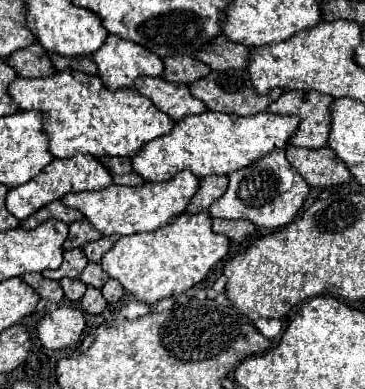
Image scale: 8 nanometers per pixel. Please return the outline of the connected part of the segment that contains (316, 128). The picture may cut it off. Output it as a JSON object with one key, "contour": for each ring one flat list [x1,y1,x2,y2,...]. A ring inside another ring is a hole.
{"contour":[[289,90,281,94,267,112,271,114,295,114,299,118,299,126,295,134,289,138,291,146,303,148,321,148,327,146,329,136,329,106,333,98,319,92,305,90]]}

